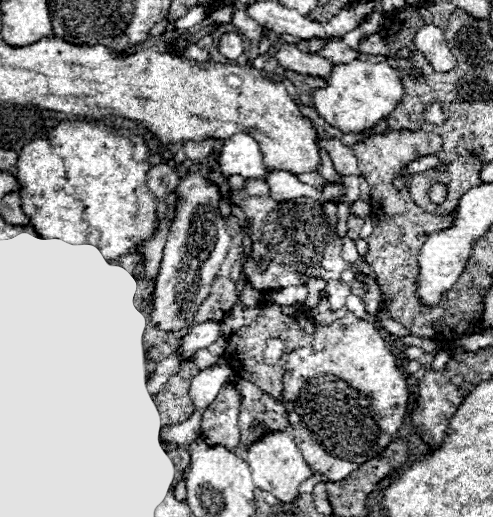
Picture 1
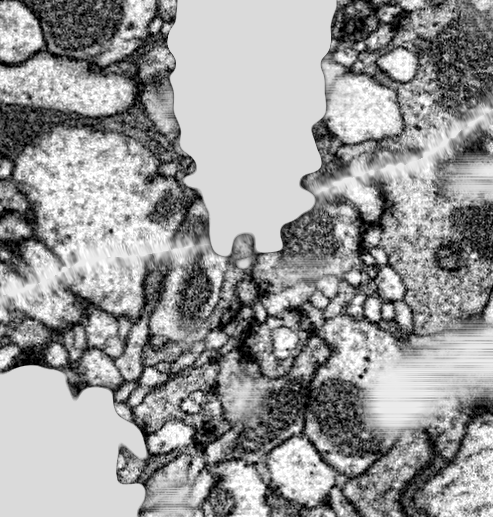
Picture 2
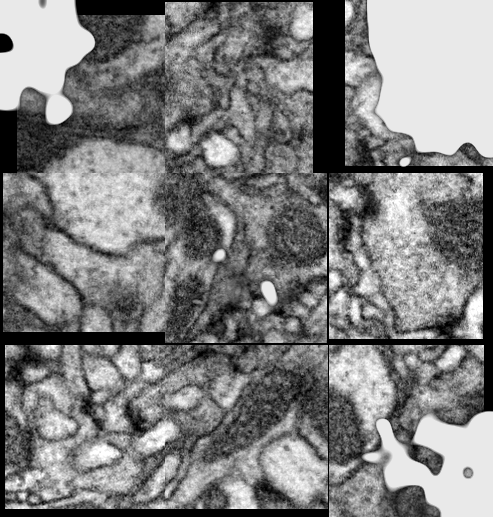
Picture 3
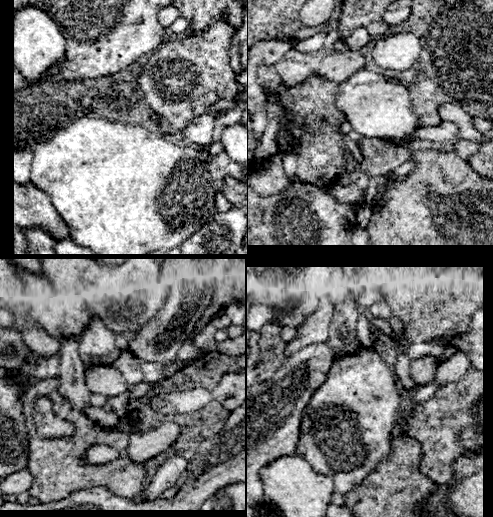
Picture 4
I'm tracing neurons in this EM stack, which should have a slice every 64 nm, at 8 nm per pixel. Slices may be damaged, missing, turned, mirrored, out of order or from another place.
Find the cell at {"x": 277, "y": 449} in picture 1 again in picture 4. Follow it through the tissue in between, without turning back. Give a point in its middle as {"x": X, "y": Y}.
{"x": 301, "y": 496}

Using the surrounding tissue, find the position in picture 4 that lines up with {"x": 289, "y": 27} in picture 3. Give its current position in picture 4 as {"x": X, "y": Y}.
{"x": 300, "y": 12}

